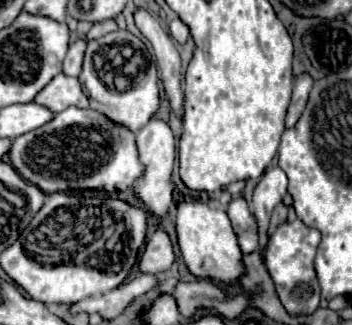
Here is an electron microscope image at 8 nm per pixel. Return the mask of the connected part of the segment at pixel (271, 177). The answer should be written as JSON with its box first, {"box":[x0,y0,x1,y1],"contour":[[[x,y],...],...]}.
{"box":[252,166,288,256],"contour":[[[272,166],[262,174],[258,186],[254,188],[252,212],[254,212],[256,224],[258,224],[258,248],[256,250],[260,252],[260,256],[264,256],[264,250],[266,250],[272,208],[278,202],[282,202],[282,198],[286,194],[286,186],[288,186],[286,174],[278,166]]]}

